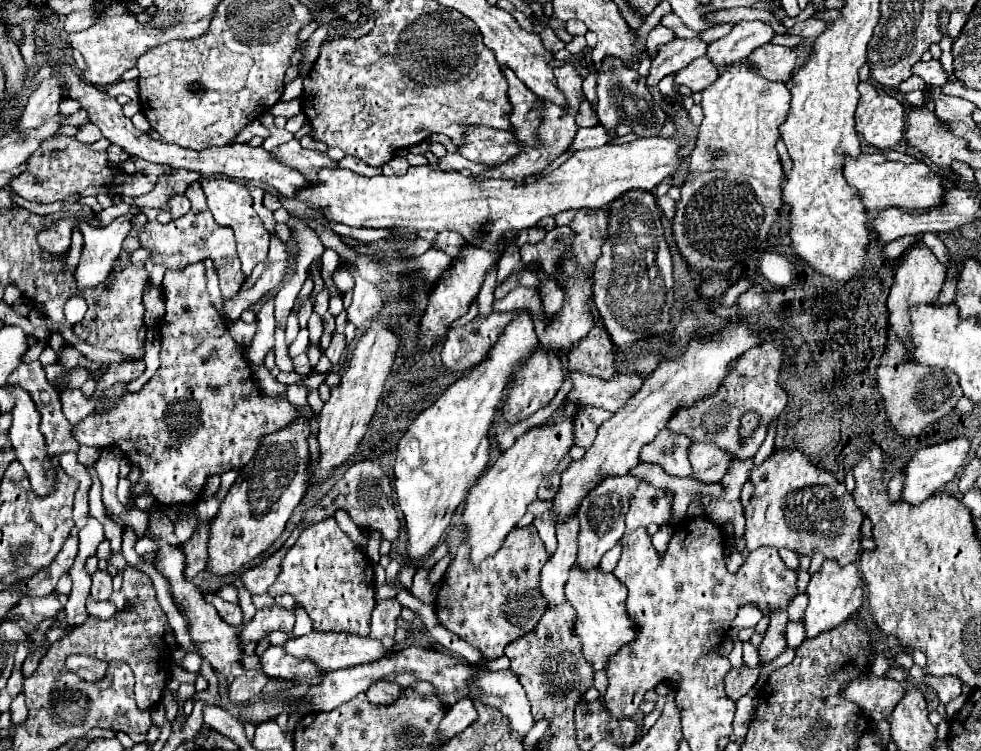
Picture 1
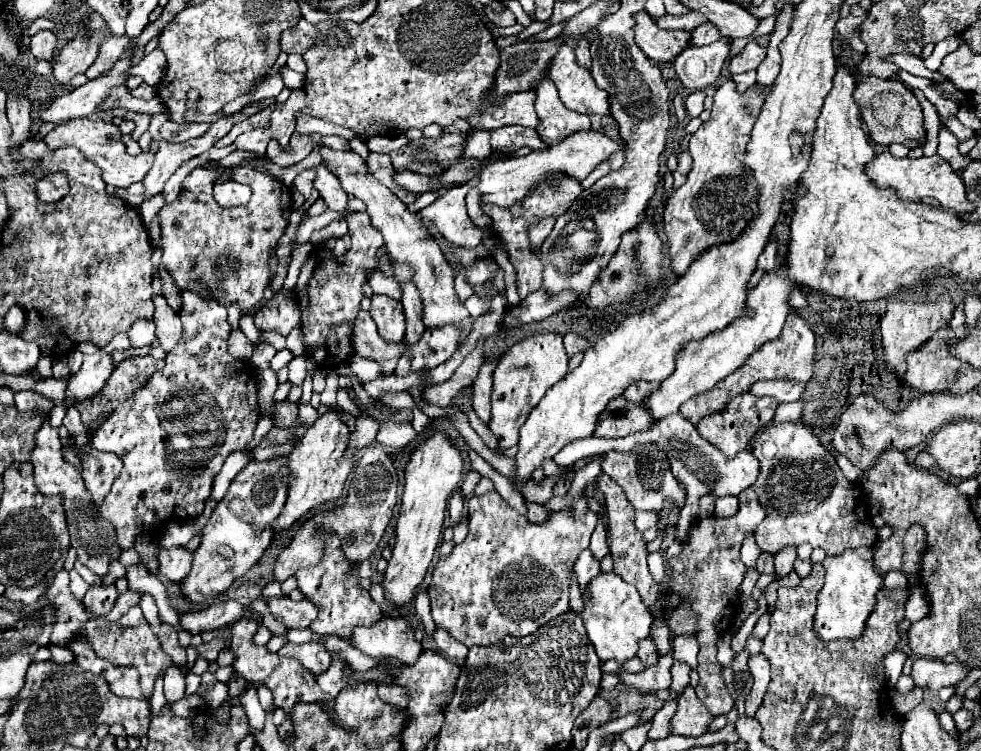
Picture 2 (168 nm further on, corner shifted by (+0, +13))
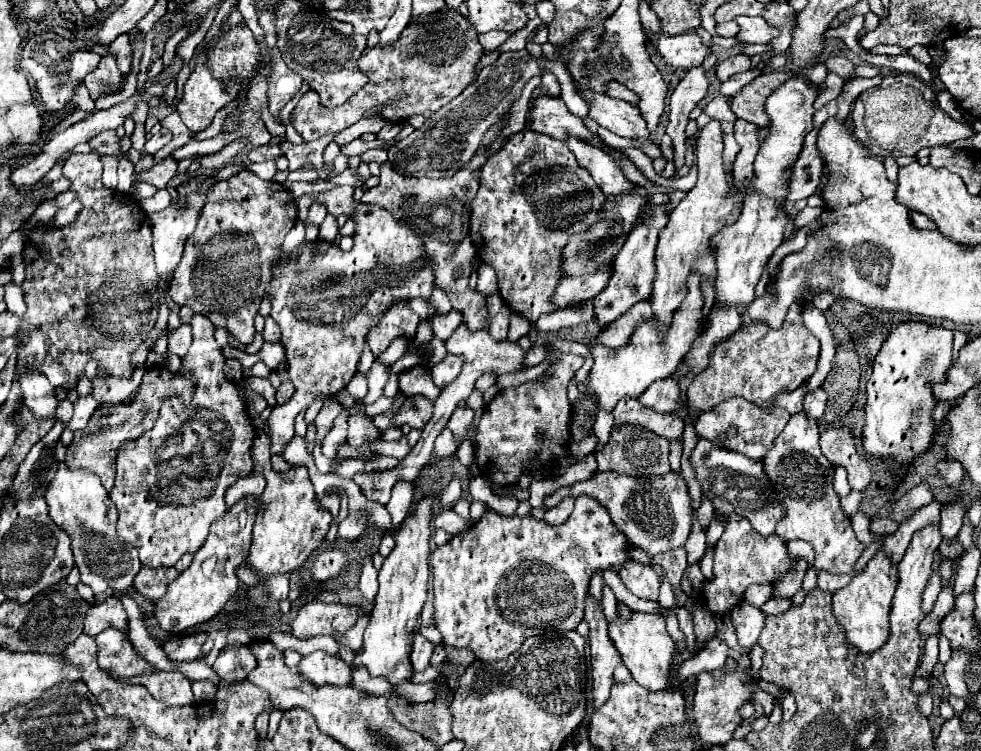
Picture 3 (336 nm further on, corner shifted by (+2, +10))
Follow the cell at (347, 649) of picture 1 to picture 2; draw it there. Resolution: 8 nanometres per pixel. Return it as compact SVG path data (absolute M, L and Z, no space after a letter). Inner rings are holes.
M382 617L372 627L354 627L350 633L350 645L368 657L394 657L406 665L414 663L418 651L422 651L410 623L392 617Z

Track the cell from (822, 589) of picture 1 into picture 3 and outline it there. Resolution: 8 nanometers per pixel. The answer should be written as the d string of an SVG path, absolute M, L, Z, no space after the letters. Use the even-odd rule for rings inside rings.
M880 552L868 562L866 570L852 580L850 586L834 592L832 610L836 614L836 620L840 622L840 626L844 626L848 642L856 646L860 652L872 654L886 644L890 636L888 618L896 586L898 586L898 564L894 564L886 552Z

